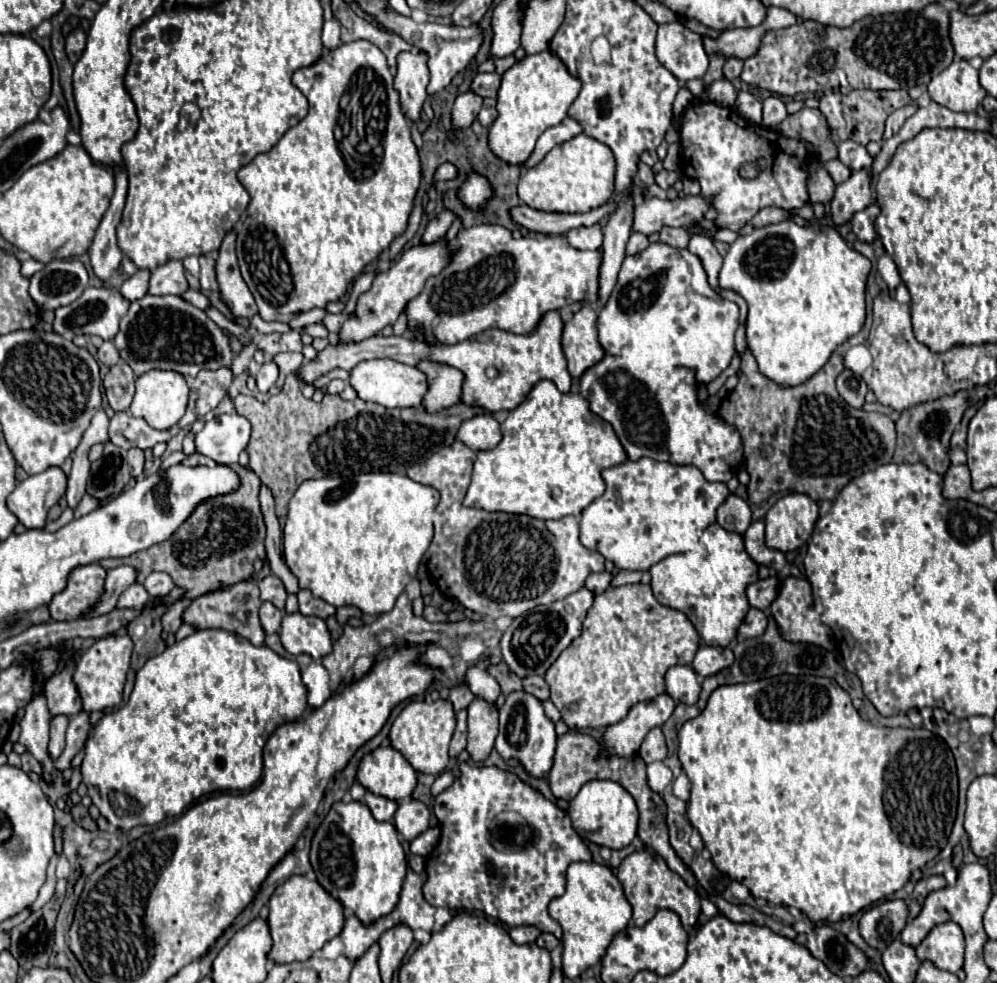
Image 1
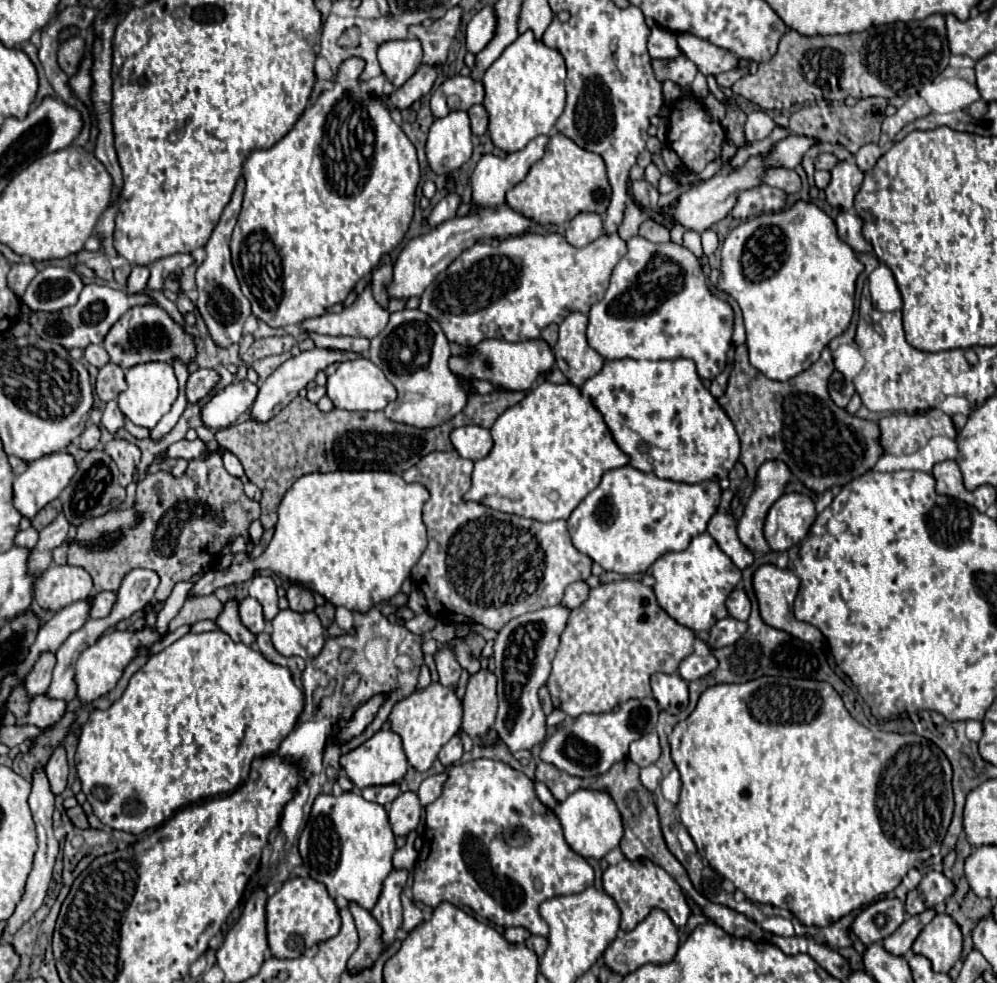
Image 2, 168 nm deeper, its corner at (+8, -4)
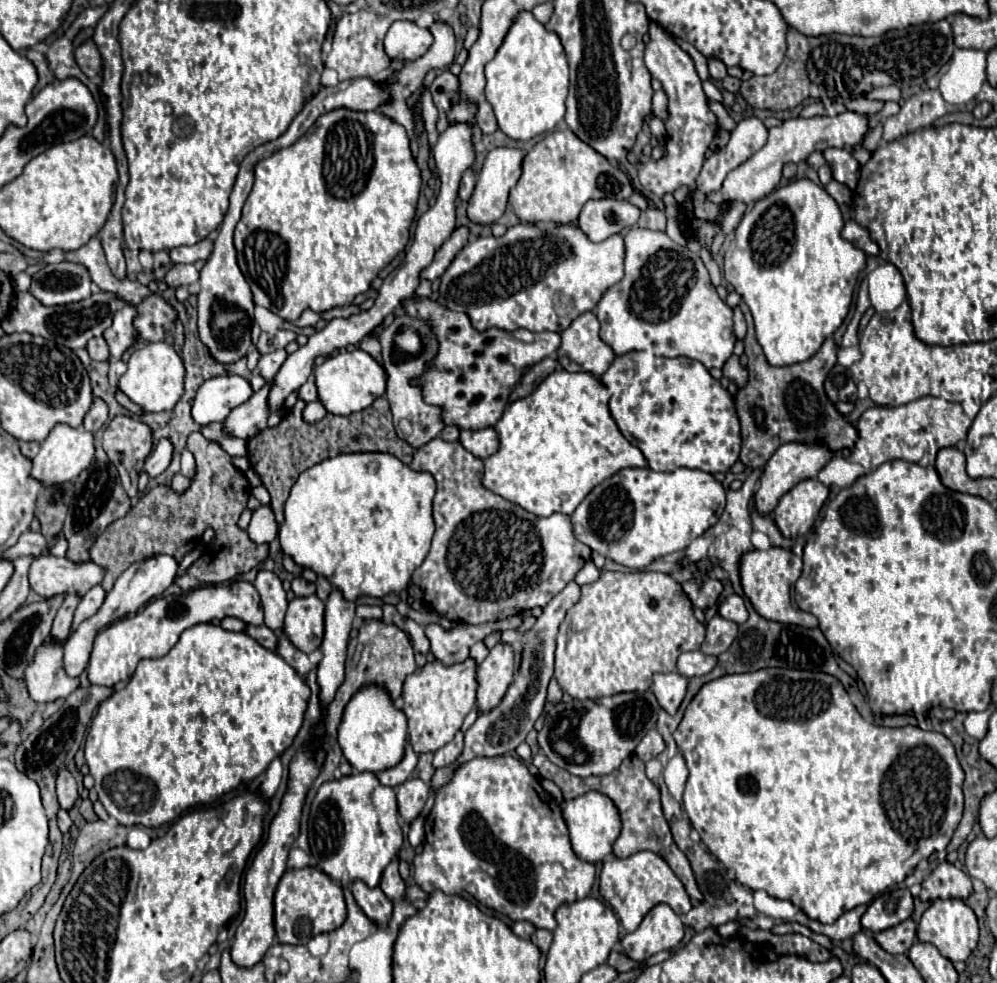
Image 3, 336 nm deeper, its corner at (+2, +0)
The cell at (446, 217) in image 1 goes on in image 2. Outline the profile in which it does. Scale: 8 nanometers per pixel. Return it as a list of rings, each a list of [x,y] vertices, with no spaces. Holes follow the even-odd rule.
[[[449,193],[447,197],[443,197],[431,211],[431,215],[427,217],[427,225],[433,229],[437,225],[441,225],[447,219],[455,217],[455,211],[459,207],[459,197],[455,193]]]

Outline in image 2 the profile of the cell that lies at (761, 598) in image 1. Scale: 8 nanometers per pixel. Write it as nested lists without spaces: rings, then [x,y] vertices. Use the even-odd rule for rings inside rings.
[[[735,589],[729,599],[727,599],[727,609],[729,609],[729,615],[739,619],[739,621],[747,621],[749,613],[751,613],[751,601],[745,593],[745,589]]]

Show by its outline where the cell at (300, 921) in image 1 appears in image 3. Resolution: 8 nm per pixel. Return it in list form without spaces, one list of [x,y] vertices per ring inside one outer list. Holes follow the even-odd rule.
[[[317,867],[285,871],[275,891],[275,931],[281,943],[307,945],[311,937],[341,927],[345,917],[347,909],[343,889],[327,873],[319,871]]]

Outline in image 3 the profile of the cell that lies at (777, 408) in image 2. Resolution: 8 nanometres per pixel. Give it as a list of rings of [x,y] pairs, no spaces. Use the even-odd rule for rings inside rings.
[[[742,300],[739,304],[747,323],[745,337],[745,355],[749,357],[749,381],[743,389],[735,395],[737,413],[741,419],[741,453],[739,459],[745,467],[763,469],[769,457],[785,443],[799,441],[799,443],[813,443],[823,441],[831,451],[851,449],[857,439],[857,429],[845,421],[845,417],[833,407],[823,391],[823,381],[829,369],[837,363],[837,345],[829,337],[821,345],[821,349],[803,363],[793,363],[787,367],[773,367],[767,363],[761,345],[755,339],[755,328],[752,314]],[[761,405],[765,409],[765,429],[755,425],[751,407]]]

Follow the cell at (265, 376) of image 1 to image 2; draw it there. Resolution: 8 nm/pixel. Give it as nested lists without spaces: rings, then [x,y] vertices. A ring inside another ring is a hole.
[[[249,379],[225,387],[223,391],[215,393],[203,407],[203,423],[211,429],[223,429],[233,425],[241,413],[251,409],[251,405],[257,399],[257,393],[259,385],[251,383]]]

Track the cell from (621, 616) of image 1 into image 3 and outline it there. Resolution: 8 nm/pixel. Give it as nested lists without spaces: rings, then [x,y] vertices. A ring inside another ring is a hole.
[[[603,571],[601,577],[595,583],[583,585],[581,587],[581,597],[579,601],[567,611],[559,633],[557,633],[557,651],[555,651],[555,679],[559,681],[561,689],[565,693],[569,693],[573,699],[597,699],[597,697],[609,697],[615,693],[623,693],[623,691],[647,691],[651,687],[651,679],[655,673],[671,673],[675,671],[675,663],[677,657],[685,651],[695,651],[701,647],[705,639],[705,625],[697,621],[695,613],[693,613],[693,603],[691,599],[685,595],[683,587],[667,573],[659,573],[659,571],[635,571],[635,573],[621,573],[621,571]]]

